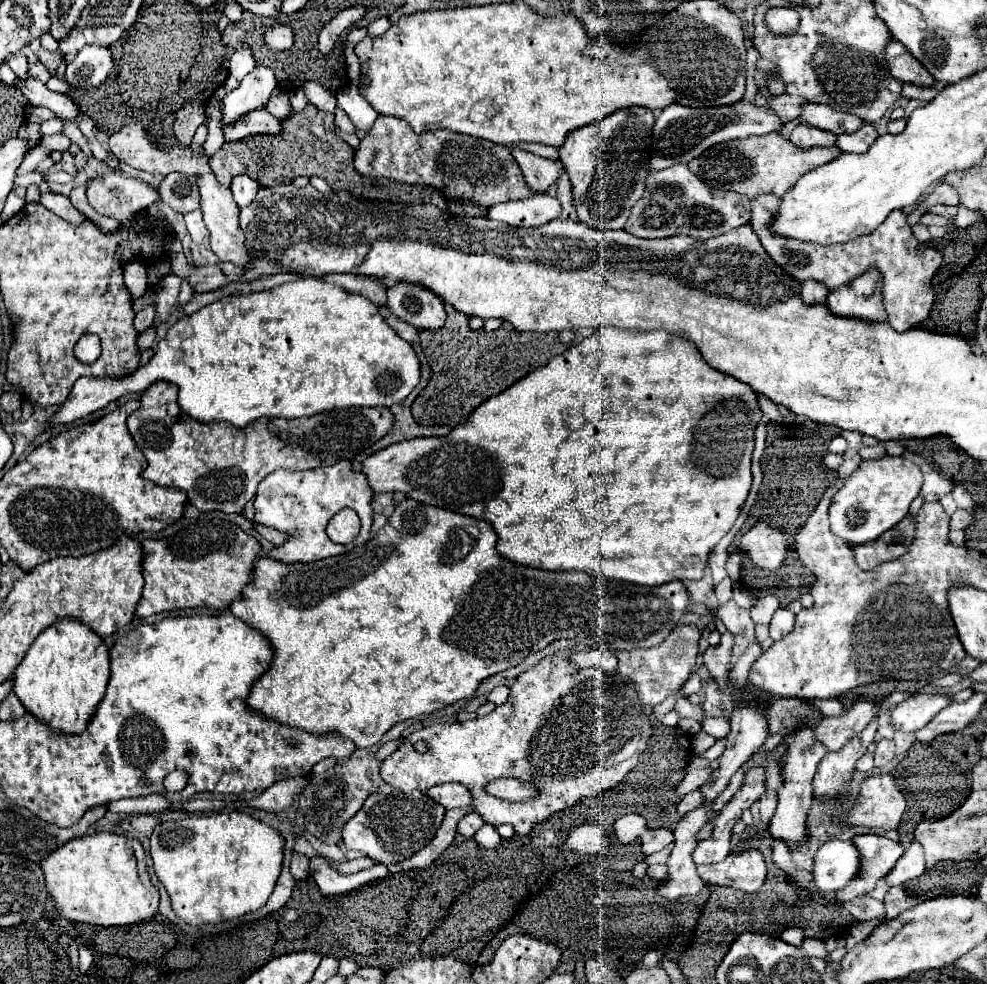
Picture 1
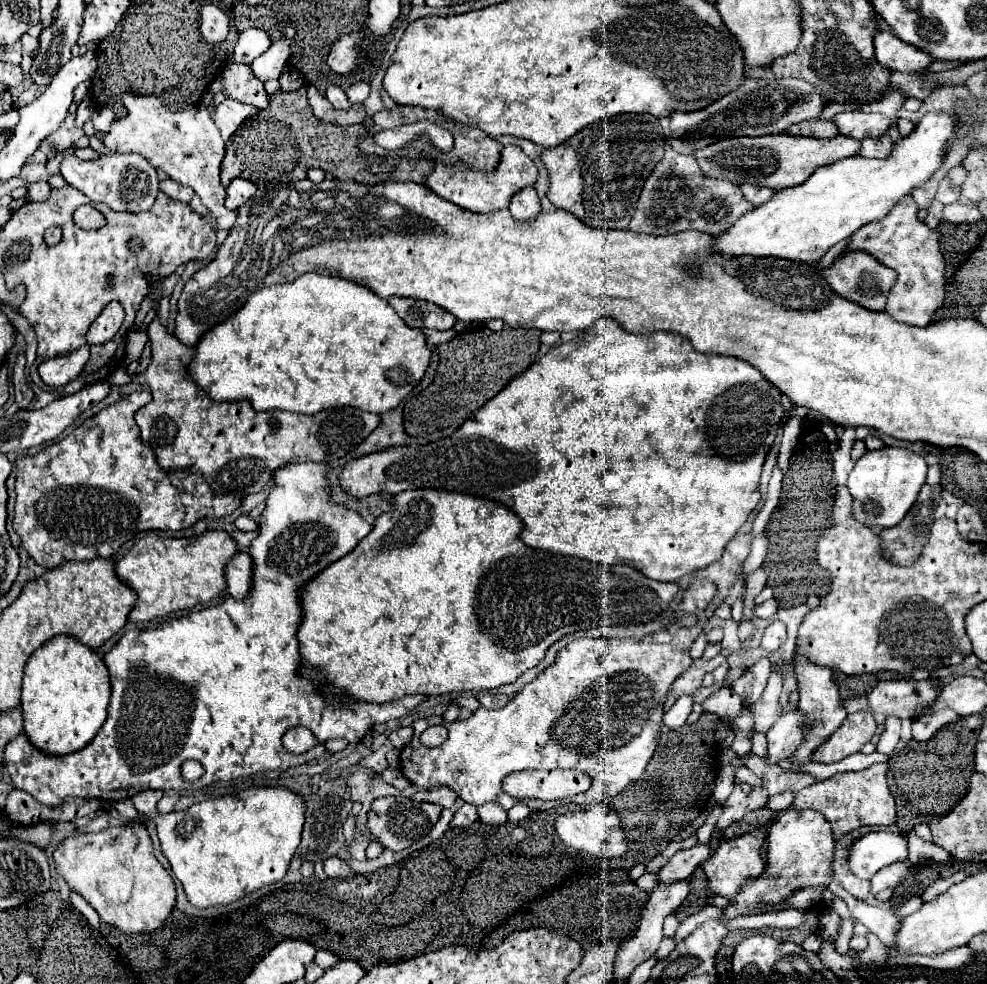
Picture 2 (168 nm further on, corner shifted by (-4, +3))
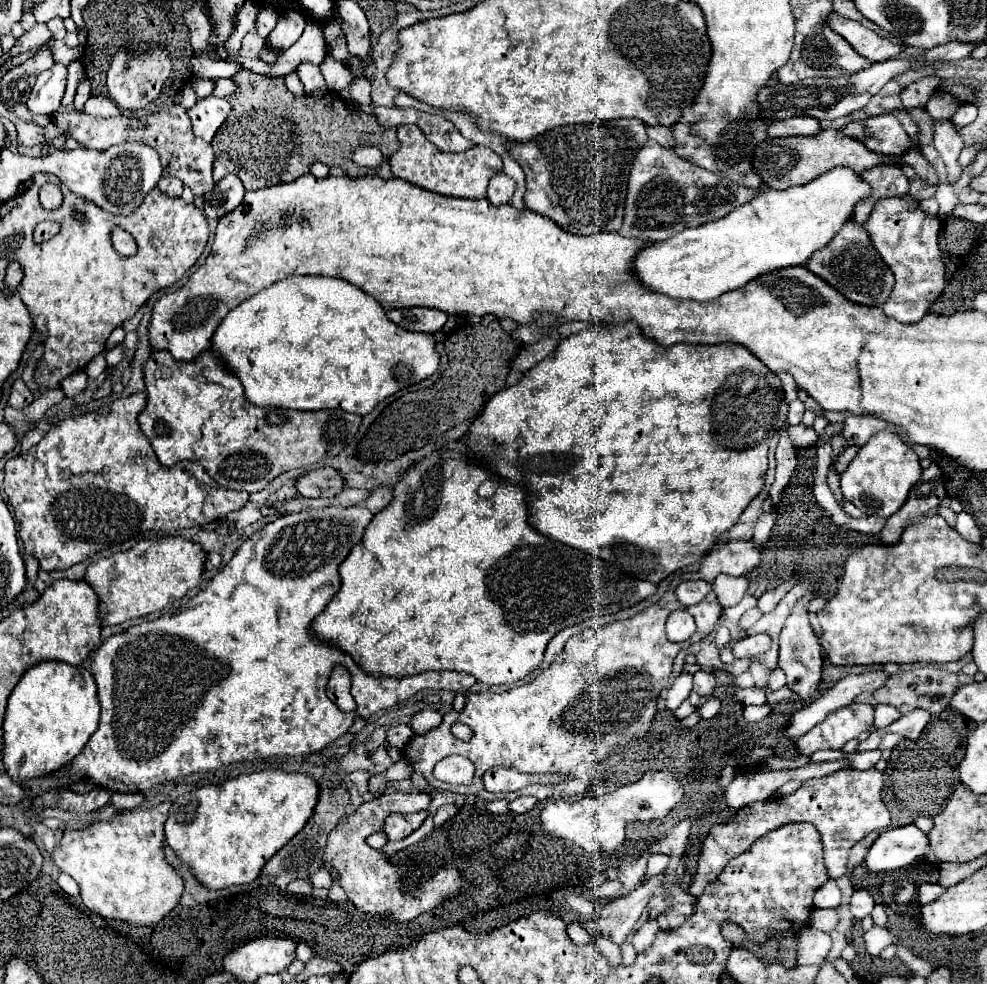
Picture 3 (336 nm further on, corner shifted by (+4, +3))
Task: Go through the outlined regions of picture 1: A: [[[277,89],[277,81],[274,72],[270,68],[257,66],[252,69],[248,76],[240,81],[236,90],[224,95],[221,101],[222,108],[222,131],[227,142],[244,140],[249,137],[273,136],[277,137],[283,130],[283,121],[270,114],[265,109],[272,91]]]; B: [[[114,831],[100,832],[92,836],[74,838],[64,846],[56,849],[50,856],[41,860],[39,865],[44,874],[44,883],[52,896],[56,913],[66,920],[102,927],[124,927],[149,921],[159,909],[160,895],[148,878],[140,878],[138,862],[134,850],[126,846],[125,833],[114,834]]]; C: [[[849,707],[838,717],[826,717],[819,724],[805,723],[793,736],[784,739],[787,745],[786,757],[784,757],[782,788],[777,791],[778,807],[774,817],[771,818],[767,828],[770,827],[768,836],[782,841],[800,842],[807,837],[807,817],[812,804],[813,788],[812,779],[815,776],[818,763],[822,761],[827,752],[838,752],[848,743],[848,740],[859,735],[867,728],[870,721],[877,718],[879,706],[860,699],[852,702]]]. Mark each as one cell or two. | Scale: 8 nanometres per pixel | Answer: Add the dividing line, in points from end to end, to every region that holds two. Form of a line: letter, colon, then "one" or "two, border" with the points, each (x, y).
A: two, border (264, 108), (248, 111), (231, 123), (224, 131)
B: one
C: two, border (815, 724), (812, 730), (813, 737), (827, 751)

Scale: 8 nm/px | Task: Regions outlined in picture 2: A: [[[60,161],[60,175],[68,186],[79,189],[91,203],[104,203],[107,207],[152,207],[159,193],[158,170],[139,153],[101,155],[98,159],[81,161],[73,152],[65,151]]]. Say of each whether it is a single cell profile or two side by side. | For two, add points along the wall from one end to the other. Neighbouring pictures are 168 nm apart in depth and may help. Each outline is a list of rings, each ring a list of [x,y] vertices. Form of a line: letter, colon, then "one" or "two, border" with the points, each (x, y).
A: one

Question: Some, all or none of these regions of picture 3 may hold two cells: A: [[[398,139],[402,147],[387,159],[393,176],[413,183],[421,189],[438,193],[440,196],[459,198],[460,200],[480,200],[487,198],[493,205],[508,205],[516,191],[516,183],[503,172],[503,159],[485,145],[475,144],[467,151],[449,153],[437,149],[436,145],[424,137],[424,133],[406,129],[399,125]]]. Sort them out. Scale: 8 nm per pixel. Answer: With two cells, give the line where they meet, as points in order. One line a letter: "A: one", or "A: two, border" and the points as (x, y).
A: two, border (502, 172), (498, 172), (487, 184), (487, 197)

